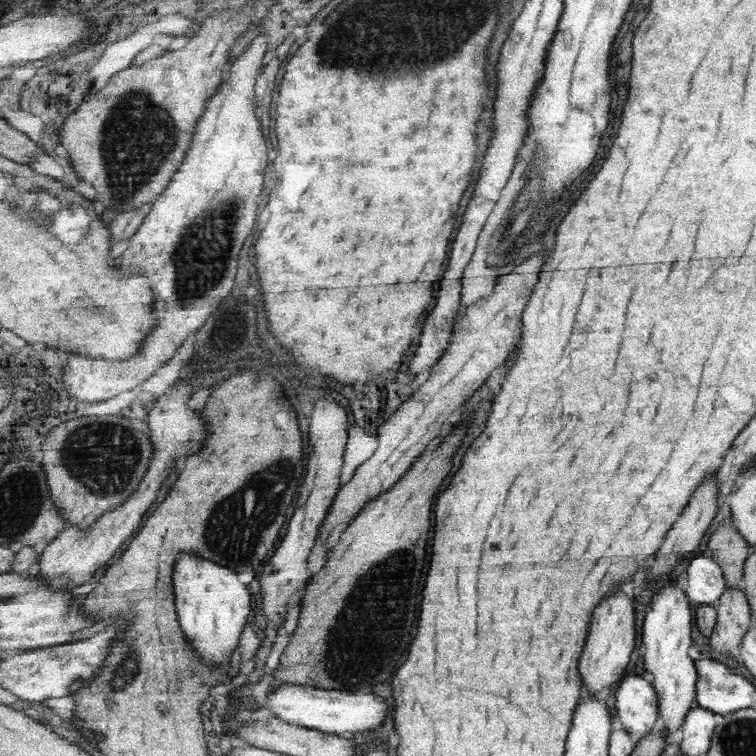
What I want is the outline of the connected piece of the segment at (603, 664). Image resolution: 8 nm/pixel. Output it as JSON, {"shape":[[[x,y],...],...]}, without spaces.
{"shape":[[[621,588],[607,596],[597,610],[593,612],[593,622],[589,630],[589,642],[585,646],[585,654],[581,656],[581,677],[587,692],[596,695],[601,688],[622,680],[629,662],[633,658],[633,650],[637,648],[637,610],[635,599],[629,598]]]}

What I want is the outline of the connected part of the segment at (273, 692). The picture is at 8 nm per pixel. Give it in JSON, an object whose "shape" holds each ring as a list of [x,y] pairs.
{"shape":[[[285,683],[269,689],[263,702],[257,703],[260,708],[275,712],[281,720],[289,724],[311,730],[321,730],[325,734],[346,735],[354,732],[375,730],[383,724],[387,716],[387,704],[383,698],[370,692],[343,692],[343,690],[325,690],[321,687]]]}

